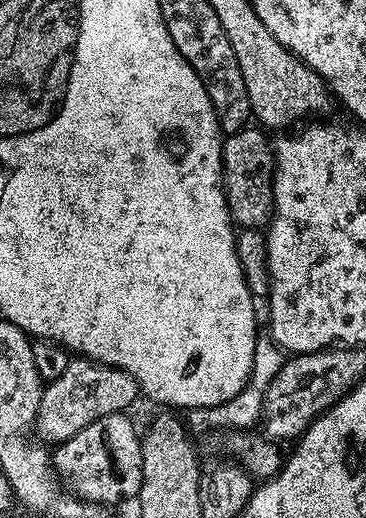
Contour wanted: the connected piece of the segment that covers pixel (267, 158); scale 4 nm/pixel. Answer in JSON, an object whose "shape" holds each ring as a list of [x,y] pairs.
{"shape":[[[248,125],[244,130],[225,136],[222,140],[222,185],[226,189],[230,218],[239,228],[265,228],[274,213],[274,152],[271,140],[266,140],[265,134],[267,135],[265,130]]]}

